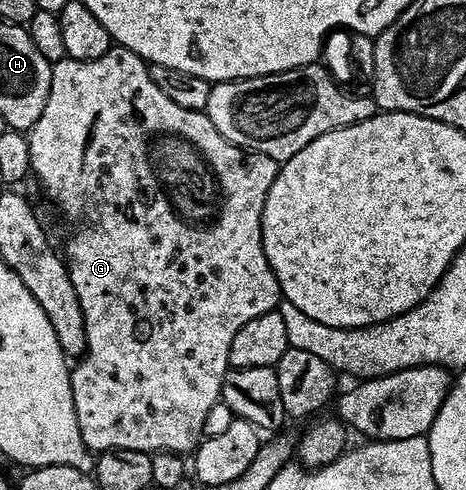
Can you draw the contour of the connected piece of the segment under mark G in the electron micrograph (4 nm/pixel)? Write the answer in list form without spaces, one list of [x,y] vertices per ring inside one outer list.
[[[116,44],[110,45],[109,50],[95,60],[75,60],[66,56],[52,63],[51,92],[47,92],[43,116],[39,116],[39,120],[35,120],[33,127],[27,131],[31,148],[29,168],[32,177],[41,181],[46,196],[65,213],[71,225],[77,226],[63,249],[63,257],[69,268],[71,284],[75,284],[75,296],[79,296],[79,308],[83,308],[83,328],[87,328],[85,352],[72,367],[69,376],[75,416],[79,420],[79,436],[83,436],[86,450],[138,450],[150,456],[166,450],[185,456],[196,451],[206,433],[205,421],[213,405],[221,402],[223,376],[231,369],[229,353],[235,332],[239,332],[247,320],[255,320],[255,316],[278,309],[282,301],[281,289],[263,252],[261,239],[263,204],[267,200],[267,192],[271,192],[279,164],[271,156],[254,154],[227,140],[219,128],[211,124],[208,114],[175,104],[175,100],[170,100],[160,90],[159,84],[151,80],[149,67],[150,63],[138,54]]]

